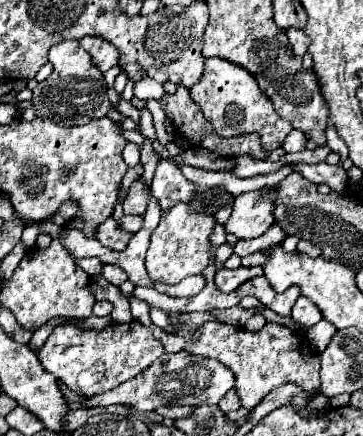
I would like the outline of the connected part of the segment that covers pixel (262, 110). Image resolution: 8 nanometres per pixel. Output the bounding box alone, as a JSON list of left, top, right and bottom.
[190,58,292,152]

